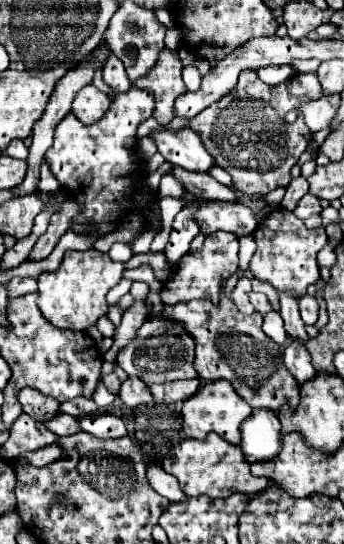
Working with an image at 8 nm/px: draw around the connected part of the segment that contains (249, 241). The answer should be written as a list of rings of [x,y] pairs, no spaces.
[[[249,233],[249,235],[241,235],[241,239],[239,239],[239,245],[241,245],[241,249],[239,249],[239,269],[247,269],[249,267],[249,261],[251,261],[251,255],[255,253],[255,247],[257,247],[257,243],[255,243],[255,233]]]

